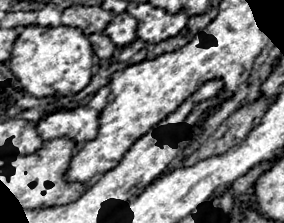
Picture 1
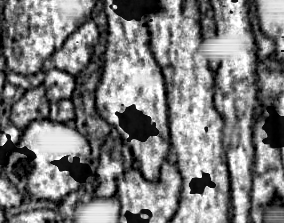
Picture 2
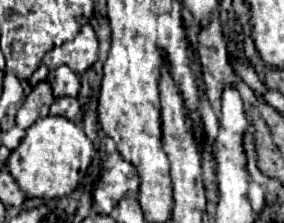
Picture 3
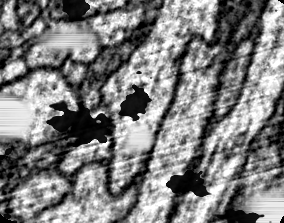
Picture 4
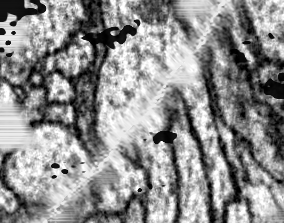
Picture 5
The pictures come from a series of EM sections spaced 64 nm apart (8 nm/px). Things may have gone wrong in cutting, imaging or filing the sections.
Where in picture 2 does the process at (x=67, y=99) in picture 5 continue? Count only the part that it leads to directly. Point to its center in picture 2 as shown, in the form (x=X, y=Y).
(x=60, y=84)

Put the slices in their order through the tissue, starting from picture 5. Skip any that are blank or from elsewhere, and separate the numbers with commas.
5, 3, 1, 4, 2

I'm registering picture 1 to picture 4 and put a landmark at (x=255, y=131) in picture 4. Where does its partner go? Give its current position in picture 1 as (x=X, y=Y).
(x=234, y=180)

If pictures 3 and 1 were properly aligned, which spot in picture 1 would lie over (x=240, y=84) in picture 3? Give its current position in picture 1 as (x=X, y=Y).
(x=219, y=178)

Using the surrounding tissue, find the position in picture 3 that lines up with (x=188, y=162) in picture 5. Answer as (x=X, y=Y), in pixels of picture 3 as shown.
(x=182, y=168)

